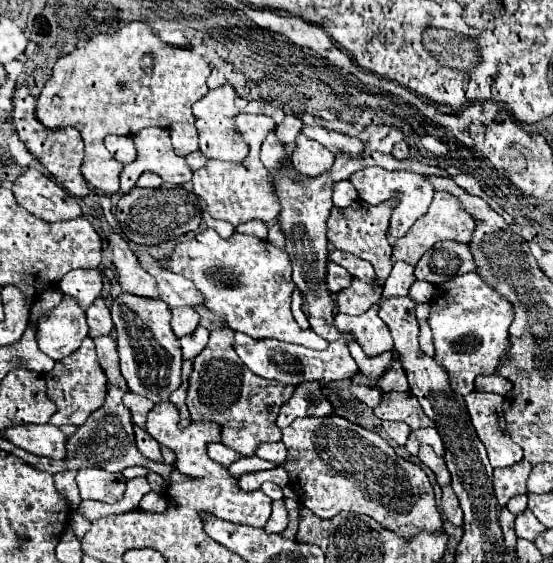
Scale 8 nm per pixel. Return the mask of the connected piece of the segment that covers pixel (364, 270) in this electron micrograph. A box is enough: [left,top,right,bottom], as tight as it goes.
[330,251,374,281]

